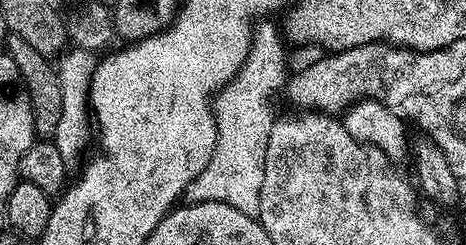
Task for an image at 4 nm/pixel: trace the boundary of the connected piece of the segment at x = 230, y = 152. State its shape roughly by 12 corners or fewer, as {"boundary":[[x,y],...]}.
{"boundary":[[277,24],[214,96],[214,153],[185,191],[260,214],[272,98],[290,78]]}

